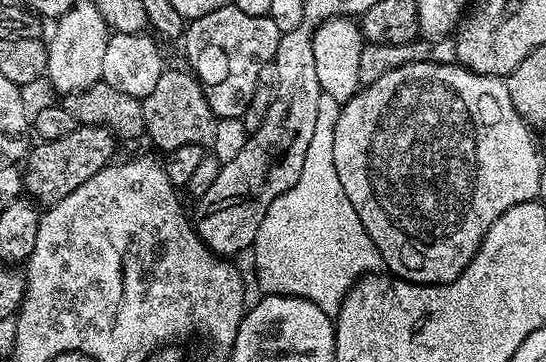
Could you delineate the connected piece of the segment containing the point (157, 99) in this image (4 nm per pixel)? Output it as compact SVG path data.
M164 69L150 95L142 99L144 135L159 148L168 152L185 144L211 148L217 134L218 118L202 92L201 84L186 69Z

